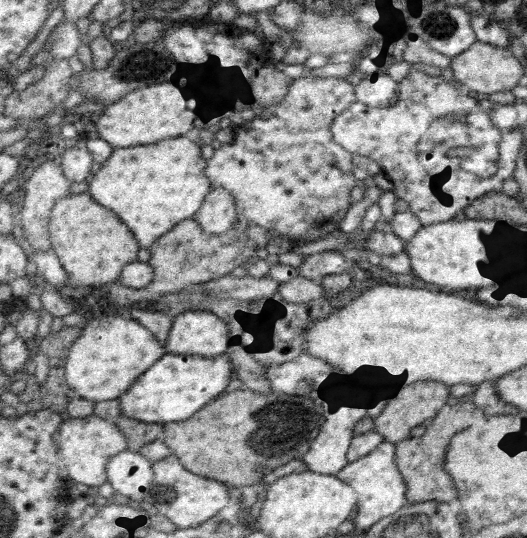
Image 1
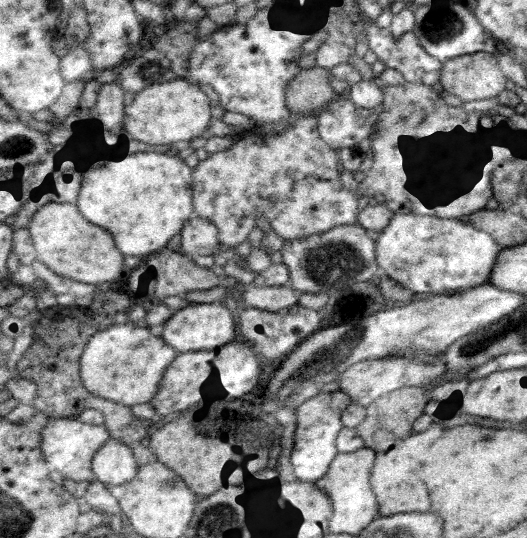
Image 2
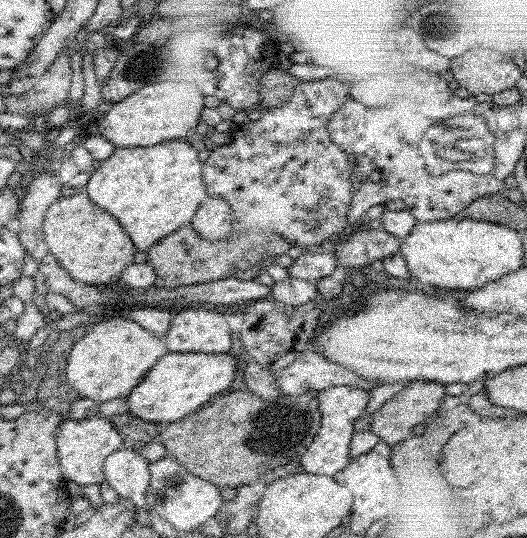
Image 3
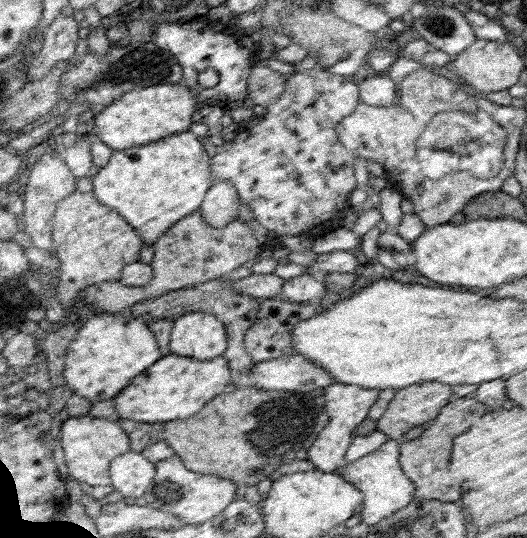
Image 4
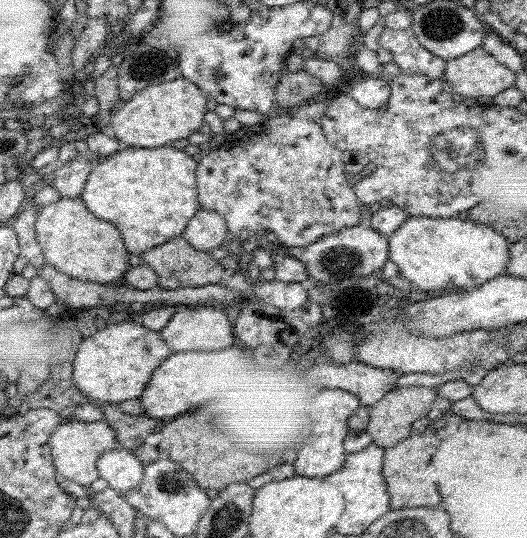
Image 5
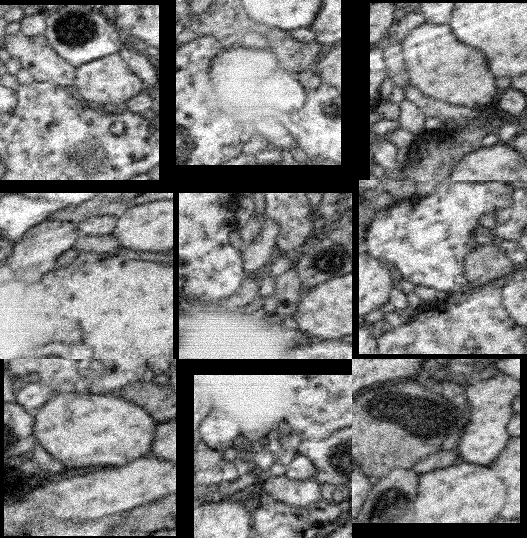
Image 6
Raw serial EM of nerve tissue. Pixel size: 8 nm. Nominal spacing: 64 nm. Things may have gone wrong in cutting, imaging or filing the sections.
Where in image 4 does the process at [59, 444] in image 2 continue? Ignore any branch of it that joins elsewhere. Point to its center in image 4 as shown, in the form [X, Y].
[90, 445]

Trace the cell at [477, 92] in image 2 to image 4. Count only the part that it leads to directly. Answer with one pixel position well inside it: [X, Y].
[489, 67]

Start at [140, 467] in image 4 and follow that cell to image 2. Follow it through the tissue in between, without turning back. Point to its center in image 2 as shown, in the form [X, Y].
[116, 464]

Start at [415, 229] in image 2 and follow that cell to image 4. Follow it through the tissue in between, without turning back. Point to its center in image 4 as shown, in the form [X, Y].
[482, 253]

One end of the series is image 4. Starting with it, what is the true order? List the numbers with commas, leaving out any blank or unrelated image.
4, 1, 3, 5, 6, 2

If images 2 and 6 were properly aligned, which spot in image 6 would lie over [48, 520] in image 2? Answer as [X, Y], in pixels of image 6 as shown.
[213, 146]

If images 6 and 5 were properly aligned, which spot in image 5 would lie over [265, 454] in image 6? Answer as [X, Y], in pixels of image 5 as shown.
[247, 259]

